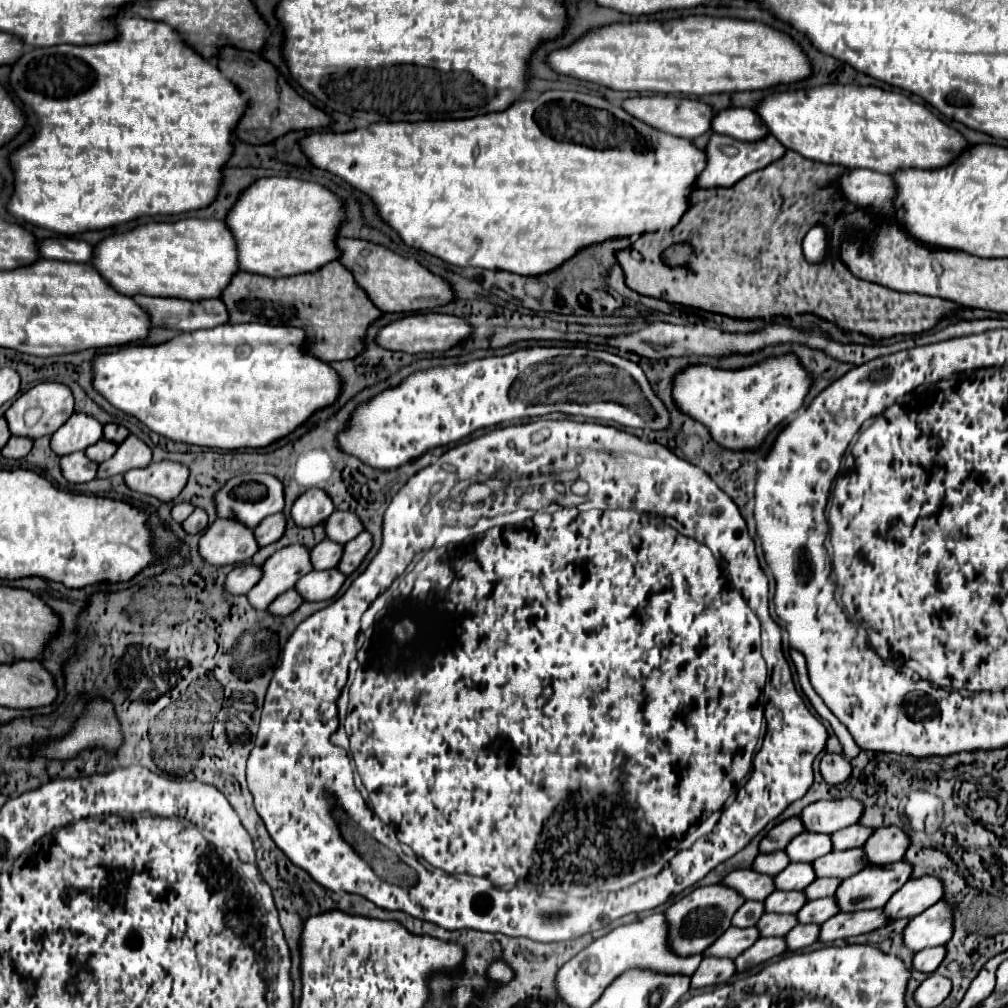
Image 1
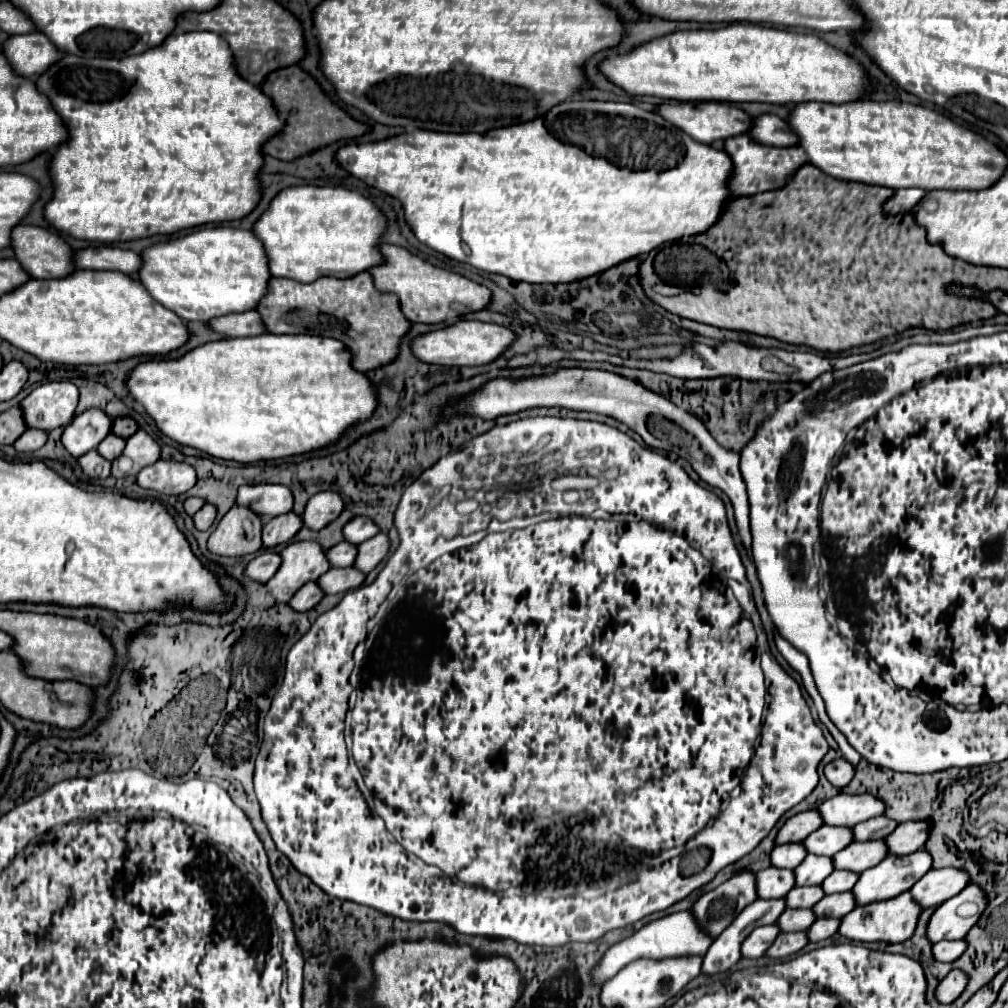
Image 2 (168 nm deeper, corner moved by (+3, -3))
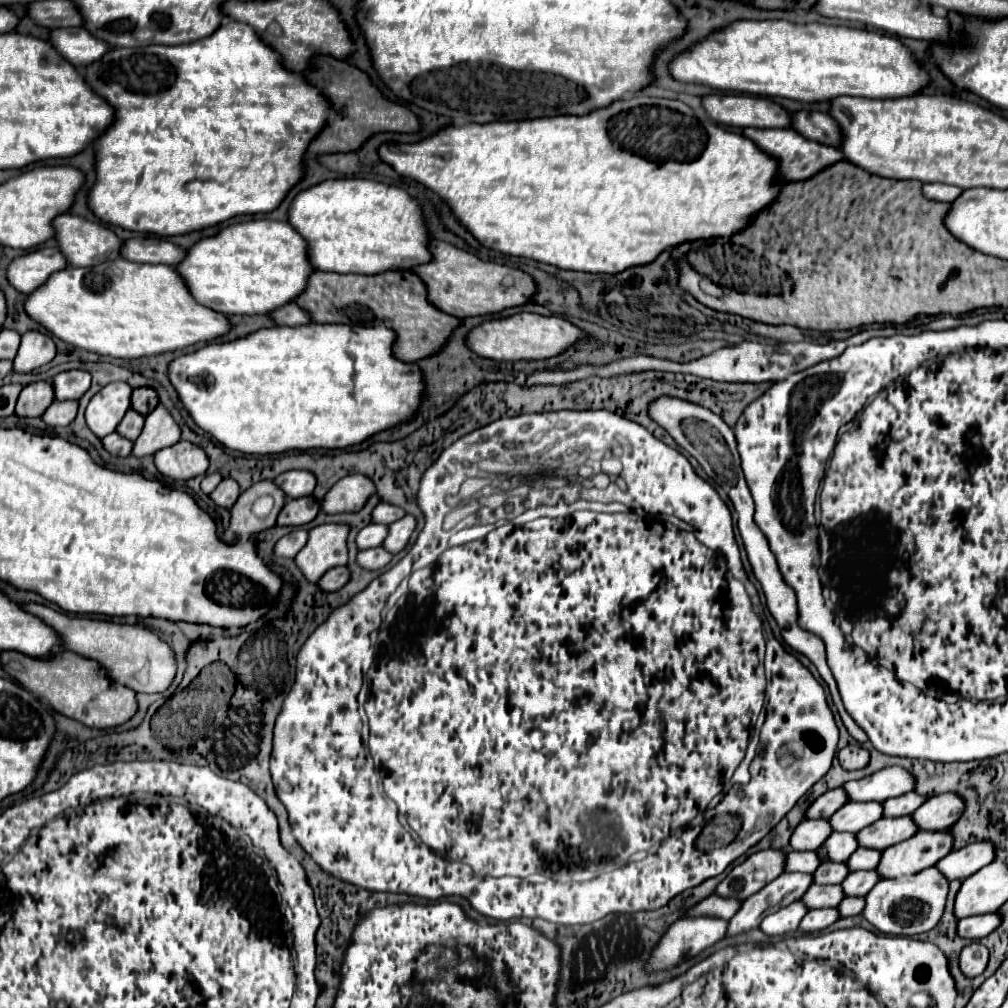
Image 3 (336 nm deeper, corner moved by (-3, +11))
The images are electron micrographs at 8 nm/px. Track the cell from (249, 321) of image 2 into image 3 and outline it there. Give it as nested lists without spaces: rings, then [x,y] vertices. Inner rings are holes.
[[[287,304],[279,310],[275,310],[273,314],[273,320],[279,324],[279,326],[301,326],[301,324],[311,324],[311,316],[309,312],[305,312],[301,306],[297,304]]]

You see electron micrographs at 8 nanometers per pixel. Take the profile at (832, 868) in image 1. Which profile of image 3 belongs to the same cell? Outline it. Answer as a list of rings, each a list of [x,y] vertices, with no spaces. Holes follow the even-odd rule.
[[[899,816],[899,818],[881,818],[875,824],[863,828],[857,834],[859,846],[865,848],[887,848],[891,844],[899,844],[917,832],[917,824],[913,822],[911,816]]]

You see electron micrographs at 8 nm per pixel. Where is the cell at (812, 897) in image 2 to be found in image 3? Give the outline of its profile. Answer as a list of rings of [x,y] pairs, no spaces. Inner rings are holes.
[[[823,862],[819,870],[815,870],[815,884],[841,884],[845,880],[845,876],[851,870],[847,868],[847,864],[839,864],[839,862]]]

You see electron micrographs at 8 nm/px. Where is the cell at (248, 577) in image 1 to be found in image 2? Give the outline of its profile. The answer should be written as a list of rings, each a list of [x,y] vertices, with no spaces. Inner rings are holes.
[[[261,554],[245,566],[245,576],[253,582],[265,584],[277,572],[279,564],[281,564],[279,554]]]

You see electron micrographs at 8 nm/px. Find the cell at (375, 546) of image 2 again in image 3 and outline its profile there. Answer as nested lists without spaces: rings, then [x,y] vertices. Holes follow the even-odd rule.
[[[407,514],[407,516],[401,518],[401,520],[397,520],[395,524],[389,526],[389,536],[387,536],[387,540],[383,542],[383,546],[385,546],[391,554],[401,552],[401,550],[409,544],[415,526],[417,526],[417,520],[415,520],[411,514]]]

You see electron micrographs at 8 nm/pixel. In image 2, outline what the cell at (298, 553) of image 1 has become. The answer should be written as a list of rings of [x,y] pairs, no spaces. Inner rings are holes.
[[[291,542],[281,550],[281,566],[265,588],[273,594],[275,602],[289,602],[305,582],[317,580],[329,568],[325,550],[317,542]]]

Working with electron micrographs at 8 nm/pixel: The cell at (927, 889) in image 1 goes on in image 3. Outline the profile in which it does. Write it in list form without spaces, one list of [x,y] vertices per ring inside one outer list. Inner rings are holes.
[[[989,840],[973,842],[961,850],[953,850],[949,856],[937,862],[937,868],[947,880],[965,880],[989,862],[995,860],[995,844]]]

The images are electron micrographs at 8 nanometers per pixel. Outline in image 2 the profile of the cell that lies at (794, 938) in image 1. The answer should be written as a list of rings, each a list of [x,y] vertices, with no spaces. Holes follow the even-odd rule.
[[[821,918],[821,920],[815,920],[813,926],[807,932],[807,938],[809,942],[821,942],[825,938],[831,938],[839,928],[839,920],[835,918]]]

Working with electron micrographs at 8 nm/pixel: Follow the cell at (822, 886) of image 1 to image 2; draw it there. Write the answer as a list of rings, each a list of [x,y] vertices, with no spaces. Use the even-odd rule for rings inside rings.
[[[835,870],[829,878],[825,878],[825,882],[821,884],[825,894],[835,894],[835,892],[847,892],[853,888],[853,884],[857,882],[857,874],[847,872],[847,870]]]

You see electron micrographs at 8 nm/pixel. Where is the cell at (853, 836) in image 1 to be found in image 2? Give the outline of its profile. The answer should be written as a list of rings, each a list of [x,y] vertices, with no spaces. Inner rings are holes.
[[[875,816],[871,820],[859,822],[857,826],[853,826],[853,842],[867,842],[867,840],[881,840],[887,834],[891,834],[895,830],[897,822],[889,820],[885,816]]]

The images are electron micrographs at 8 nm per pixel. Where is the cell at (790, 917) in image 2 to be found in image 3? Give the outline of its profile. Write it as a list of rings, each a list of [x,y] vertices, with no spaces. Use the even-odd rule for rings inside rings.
[[[813,884],[801,900],[807,904],[809,910],[813,910],[813,908],[835,908],[841,904],[843,898],[845,898],[845,892],[841,886]]]

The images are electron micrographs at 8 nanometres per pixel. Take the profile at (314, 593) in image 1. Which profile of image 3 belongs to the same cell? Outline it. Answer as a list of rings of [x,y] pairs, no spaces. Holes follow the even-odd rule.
[[[383,546],[379,548],[369,548],[369,550],[361,550],[357,554],[357,564],[365,570],[381,570],[391,562],[393,554],[387,552]]]

